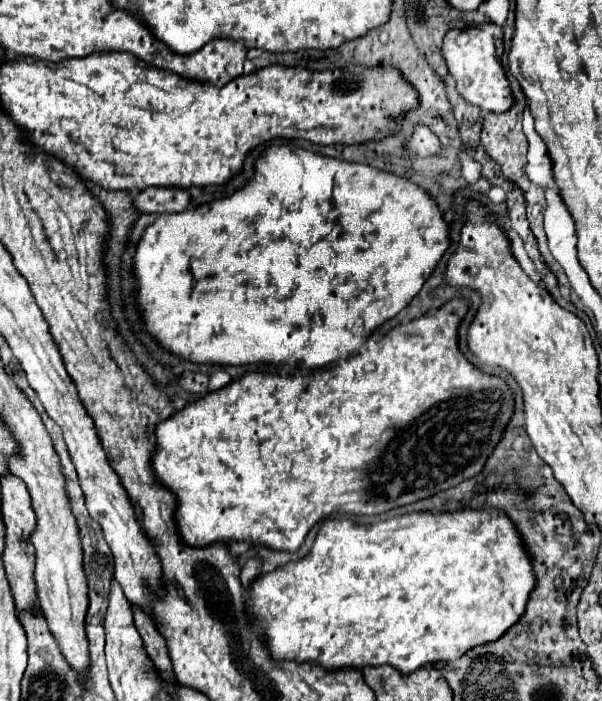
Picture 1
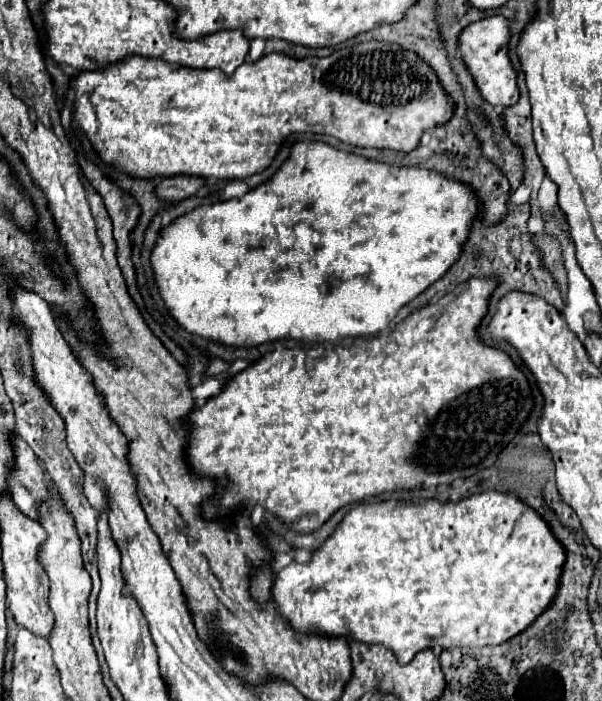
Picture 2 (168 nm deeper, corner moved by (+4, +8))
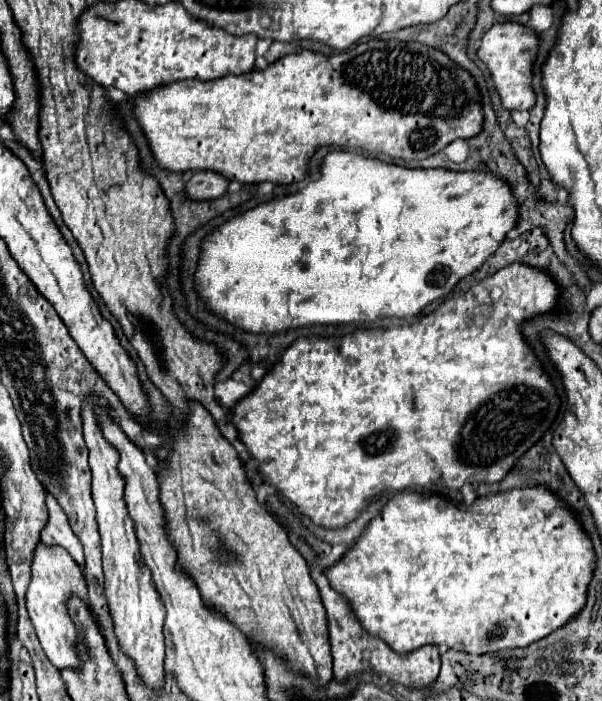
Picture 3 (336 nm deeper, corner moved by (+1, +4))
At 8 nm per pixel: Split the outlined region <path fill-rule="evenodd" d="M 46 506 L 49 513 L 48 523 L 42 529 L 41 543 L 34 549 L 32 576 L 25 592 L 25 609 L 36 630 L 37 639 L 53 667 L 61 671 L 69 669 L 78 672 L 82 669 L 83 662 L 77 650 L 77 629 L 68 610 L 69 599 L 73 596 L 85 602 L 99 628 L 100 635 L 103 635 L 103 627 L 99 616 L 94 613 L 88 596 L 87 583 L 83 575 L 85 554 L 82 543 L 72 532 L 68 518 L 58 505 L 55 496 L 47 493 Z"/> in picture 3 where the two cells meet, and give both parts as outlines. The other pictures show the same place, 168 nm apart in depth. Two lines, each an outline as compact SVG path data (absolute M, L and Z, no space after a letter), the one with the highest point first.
M47 493L46 506L48 507L48 523L41 532L41 543L49 546L62 547L68 551L70 557L76 561L80 569L85 567L85 554L80 539L74 535L67 516L58 505L55 496Z
M38 543L34 549L31 571L32 576L25 592L25 609L36 630L37 639L53 667L61 671L69 669L78 672L82 669L83 662L77 650L77 629L68 610L69 599L72 596L85 602L97 628L99 628L100 635L103 635L99 616L94 613L91 606L83 569L80 569L80 566L64 548Z

